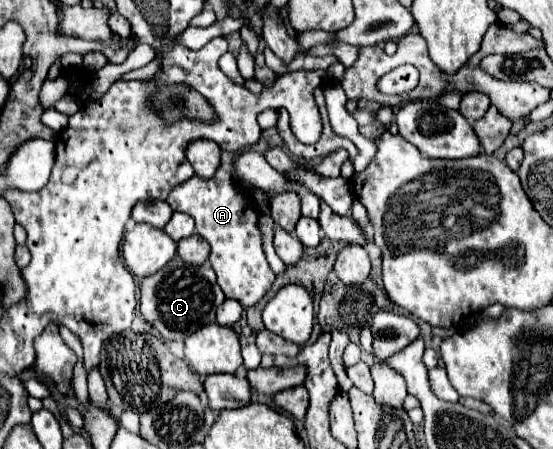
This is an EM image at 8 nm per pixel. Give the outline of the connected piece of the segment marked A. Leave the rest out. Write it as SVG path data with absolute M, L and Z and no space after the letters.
M222 162L214 178L204 180L192 176L190 180L178 184L170 196L168 204L172 210L186 212L194 218L196 232L210 244L210 264L218 276L218 284L224 290L226 298L238 300L244 308L254 306L276 280L276 274L270 270L264 248L262 232L256 232L256 202L250 194L232 180L228 162Z

